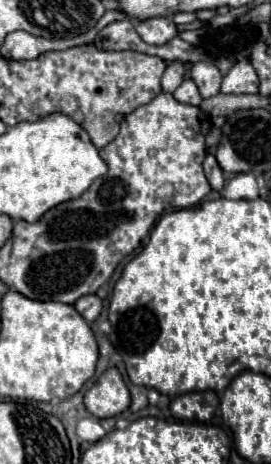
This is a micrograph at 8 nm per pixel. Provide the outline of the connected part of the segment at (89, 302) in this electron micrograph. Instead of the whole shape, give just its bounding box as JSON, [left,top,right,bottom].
[75,295,101,323]

